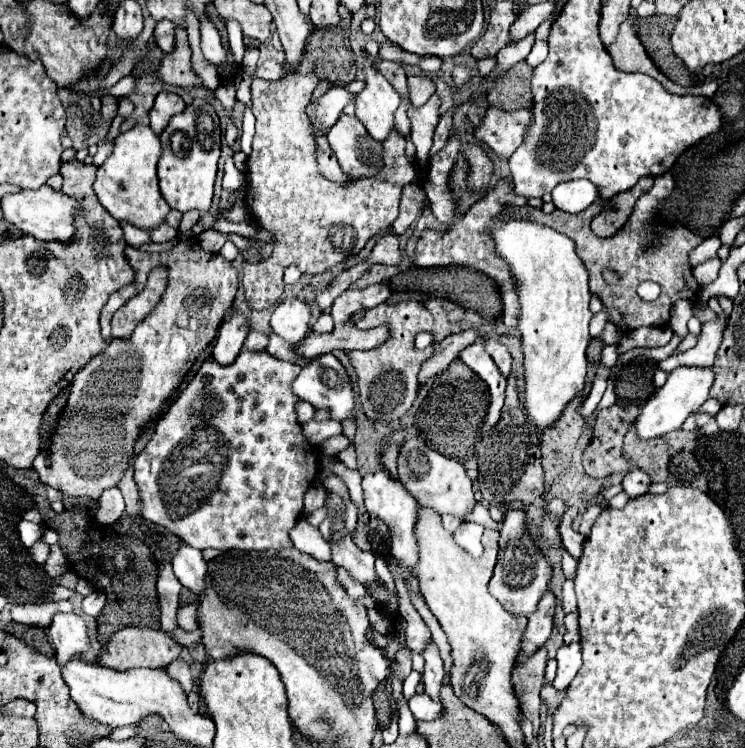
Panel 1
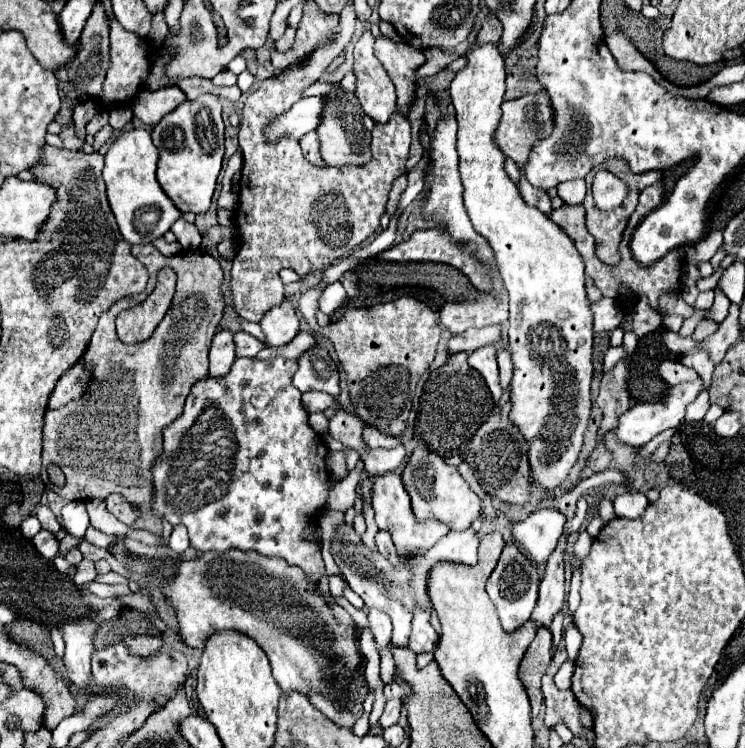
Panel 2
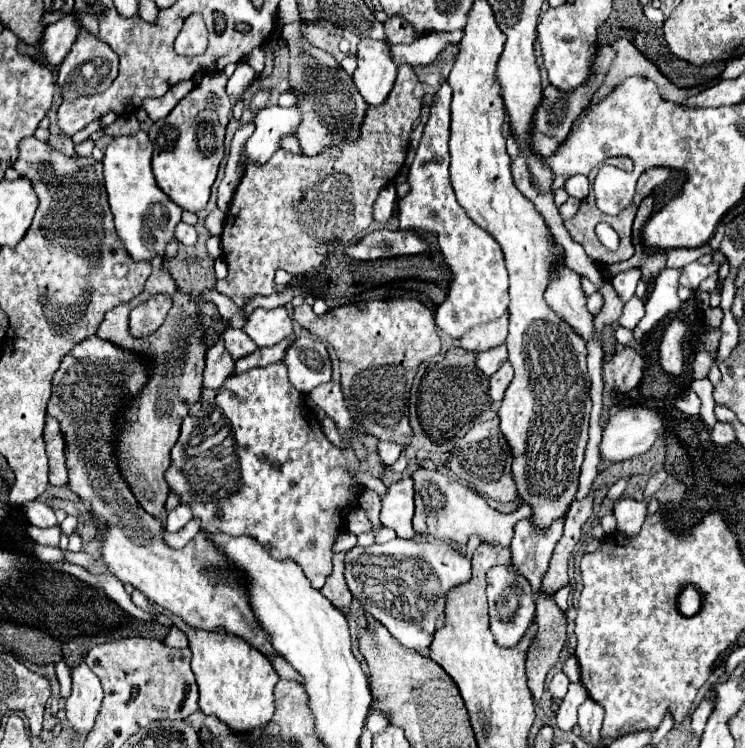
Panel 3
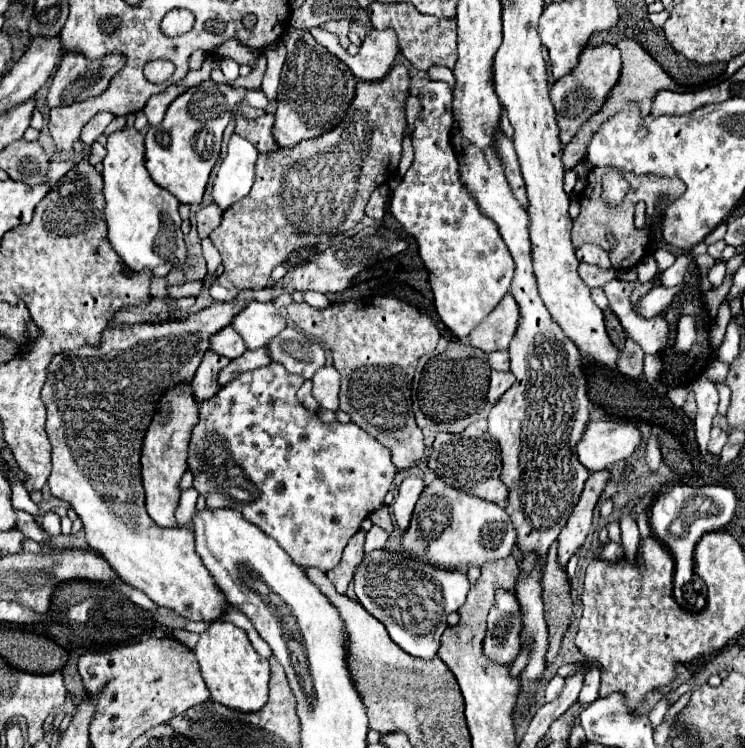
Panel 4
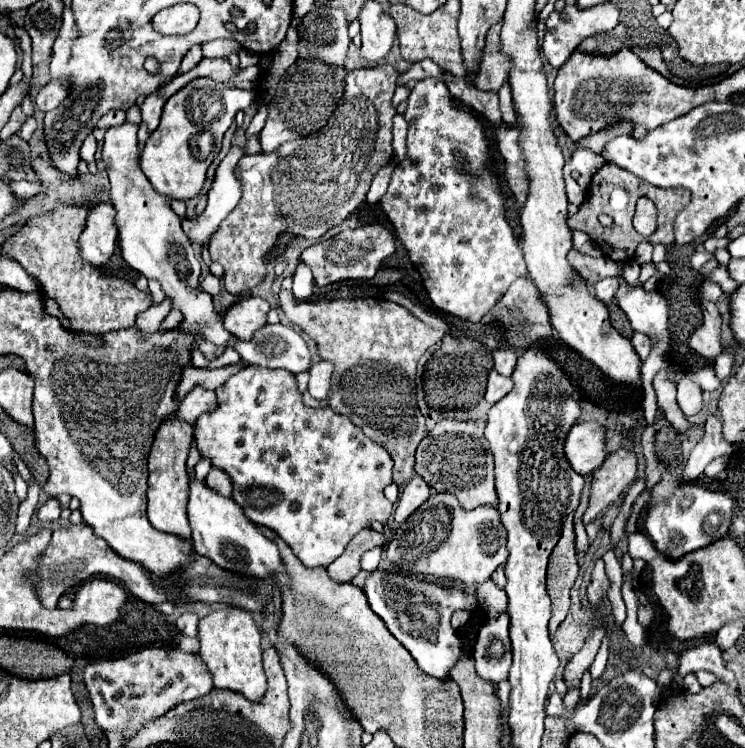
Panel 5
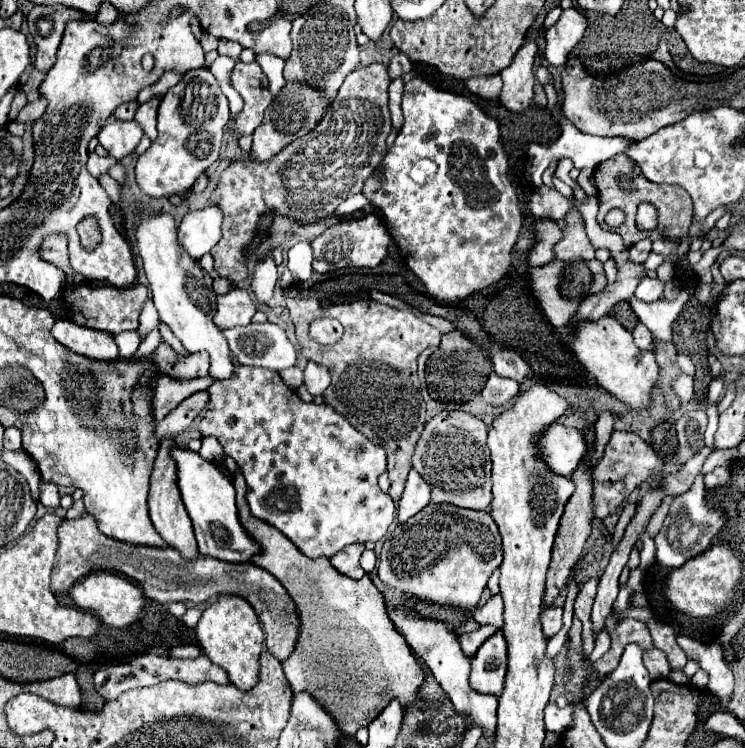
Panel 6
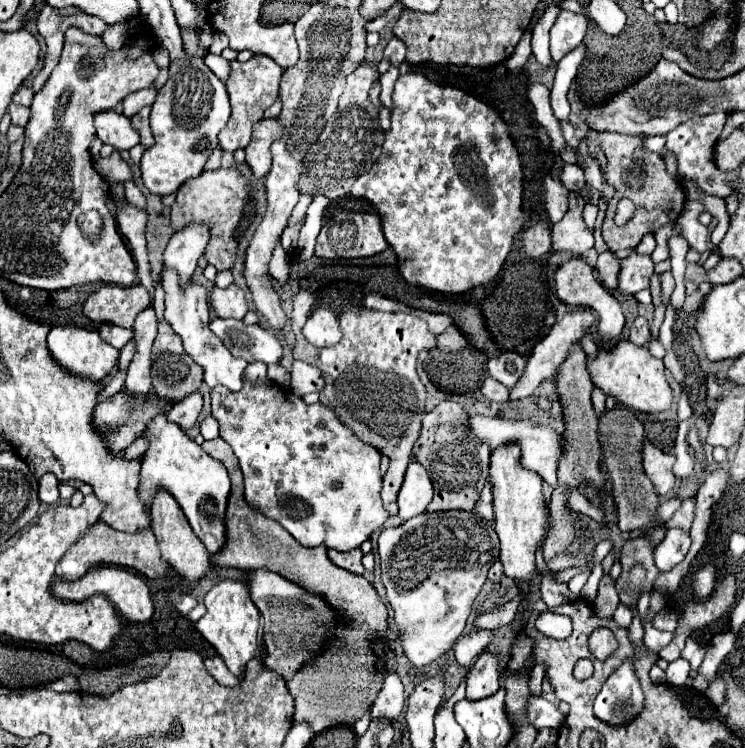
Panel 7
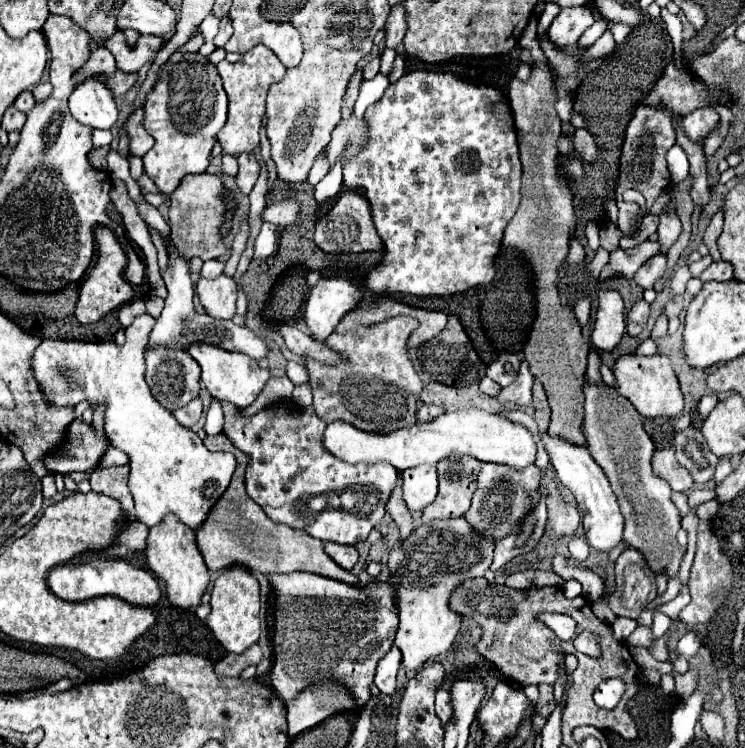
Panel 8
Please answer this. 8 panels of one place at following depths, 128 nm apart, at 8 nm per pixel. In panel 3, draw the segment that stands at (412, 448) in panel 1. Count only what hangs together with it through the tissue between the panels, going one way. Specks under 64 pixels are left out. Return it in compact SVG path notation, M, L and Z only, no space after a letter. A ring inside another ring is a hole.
M416 468L412 472L412 480L414 480L414 500L416 500L414 528L426 540L448 540L450 544L466 546L468 538L472 534L478 534L486 544L500 544L508 548L512 540L512 524L516 524L516 520L522 520L524 516L530 516L532 512L528 504L522 504L520 510L516 510L514 514L500 514L492 510L478 492L450 480L438 470Z

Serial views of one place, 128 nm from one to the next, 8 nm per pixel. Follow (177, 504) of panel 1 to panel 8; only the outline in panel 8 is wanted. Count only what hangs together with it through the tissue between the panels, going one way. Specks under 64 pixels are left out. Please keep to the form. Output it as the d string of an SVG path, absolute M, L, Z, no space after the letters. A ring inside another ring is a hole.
M220 402L224 412L224 434L230 442L250 456L246 468L246 492L248 496L260 504L260 508L276 522L288 524L294 530L300 530L312 538L322 542L336 542L354 546L368 538L370 530L382 520L384 506L388 500L388 492L392 484L398 480L396 468L390 464L348 464L344 460L334 458L322 444L326 422L318 418L314 406L296 408L292 402L272 404L252 418L240 416L240 408L228 402ZM354 486L370 486L378 496L378 504L370 514L360 516L346 510L324 508L320 514L310 508L310 500L318 496L326 496L330 492L342 494L344 488Z

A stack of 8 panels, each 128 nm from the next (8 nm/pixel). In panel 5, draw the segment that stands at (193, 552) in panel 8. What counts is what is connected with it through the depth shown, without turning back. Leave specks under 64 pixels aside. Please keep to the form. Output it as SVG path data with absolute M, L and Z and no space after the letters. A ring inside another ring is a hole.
M170 414L168 418L162 420L148 456L148 520L156 530L178 534L186 540L190 540L190 528L186 516L190 478L186 470L186 458L192 446L192 438L194 438L194 426L178 418L176 414Z

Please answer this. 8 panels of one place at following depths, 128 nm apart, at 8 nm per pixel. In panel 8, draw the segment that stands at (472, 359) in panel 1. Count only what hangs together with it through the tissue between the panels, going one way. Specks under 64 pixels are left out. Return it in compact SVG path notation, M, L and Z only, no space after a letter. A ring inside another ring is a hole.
M500 354L486 370L486 376L492 378L494 382L498 382L502 388L510 386L518 374L518 366L520 366L520 358L516 354Z

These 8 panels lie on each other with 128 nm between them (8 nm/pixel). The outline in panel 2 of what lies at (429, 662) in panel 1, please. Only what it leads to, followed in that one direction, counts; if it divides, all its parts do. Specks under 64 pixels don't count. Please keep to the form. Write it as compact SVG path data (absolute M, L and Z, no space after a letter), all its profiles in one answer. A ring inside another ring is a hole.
M386 472L384 476L378 476L374 480L374 486L372 486L372 496L374 496L372 498L372 508L376 512L376 524L378 524L380 530L386 530L386 532L392 534L398 556L404 562L414 558L416 554L422 554L428 548L432 548L450 530L442 522L436 520L418 522L414 518L414 512L412 512L412 506L410 506L410 496L404 490L404 484L402 484L402 480L400 480L400 476L396 472ZM428 604L426 610L422 608L420 612L414 610L414 618L412 618L412 634L410 634L410 650L416 654L434 654L436 646L438 646L438 634L434 632L434 628L430 626L430 614L432 614L432 606Z

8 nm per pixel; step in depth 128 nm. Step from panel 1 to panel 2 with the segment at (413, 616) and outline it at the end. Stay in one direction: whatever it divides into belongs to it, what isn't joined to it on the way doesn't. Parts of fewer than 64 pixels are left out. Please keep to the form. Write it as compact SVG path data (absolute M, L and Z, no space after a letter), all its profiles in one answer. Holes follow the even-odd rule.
M379 530L375 543L378 551L394 566L399 562L396 548L392 542L392 538L389 532Z

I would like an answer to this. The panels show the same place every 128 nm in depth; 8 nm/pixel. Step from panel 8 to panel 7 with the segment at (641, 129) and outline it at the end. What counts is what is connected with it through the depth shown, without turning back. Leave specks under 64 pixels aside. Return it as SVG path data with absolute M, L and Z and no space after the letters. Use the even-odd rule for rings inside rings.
M600 132L587 134L585 140L588 144L590 156L600 166L602 178L616 190L610 204L608 204L606 218L604 218L604 224L602 224L602 236L604 236L604 240L606 240L606 244L612 252L624 250L624 248L634 248L644 234L656 234L662 226L676 222L676 218L680 216L682 206L686 202L686 192L684 192L682 184L676 182L672 178L672 174L666 170L666 164L662 162L662 158L658 154L642 150L642 146L640 146L642 138L612 132ZM597 146L606 156L606 166L602 166L598 160ZM654 166L656 166L656 170L660 168L662 172L654 172ZM620 198L630 198L636 206L634 218L624 228L618 228L612 220L614 212L616 212L616 204L618 204Z

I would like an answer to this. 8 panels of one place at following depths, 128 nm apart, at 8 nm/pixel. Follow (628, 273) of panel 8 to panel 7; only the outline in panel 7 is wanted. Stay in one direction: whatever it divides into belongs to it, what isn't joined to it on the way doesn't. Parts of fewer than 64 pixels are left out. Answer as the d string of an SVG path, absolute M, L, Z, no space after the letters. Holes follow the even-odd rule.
M604 252L598 256L598 262L596 262L596 270L602 278L602 284L608 288L608 290L614 290L616 284L618 284L618 272L620 268L620 258L614 258L612 252Z

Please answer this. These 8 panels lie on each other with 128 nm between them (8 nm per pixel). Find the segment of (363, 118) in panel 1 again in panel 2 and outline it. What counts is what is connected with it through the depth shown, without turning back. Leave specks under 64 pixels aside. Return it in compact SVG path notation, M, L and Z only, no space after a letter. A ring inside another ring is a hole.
M370 30L356 42L354 60L356 96L360 106L376 124L386 124L396 110L396 92L388 72L374 56L374 38Z

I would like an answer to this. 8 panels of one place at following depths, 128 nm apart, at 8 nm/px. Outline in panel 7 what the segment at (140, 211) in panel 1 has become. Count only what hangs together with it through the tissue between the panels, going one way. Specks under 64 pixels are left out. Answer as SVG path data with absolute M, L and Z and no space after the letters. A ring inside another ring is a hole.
M114 110L96 114L96 130L98 138L116 150L130 150L140 142L140 134L132 128L132 122ZM162 268L160 272L160 282L164 288L164 318L170 324L170 328L182 338L186 352L204 368L204 382L214 388L218 384L230 388L230 390L240 390L242 388L242 374L244 368L248 366L246 360L236 360L228 348L222 344L222 340L218 336L214 336L208 328L210 324L210 302L208 302L208 290L200 284L188 282L186 288L180 286L180 278L176 274L176 270L170 268Z

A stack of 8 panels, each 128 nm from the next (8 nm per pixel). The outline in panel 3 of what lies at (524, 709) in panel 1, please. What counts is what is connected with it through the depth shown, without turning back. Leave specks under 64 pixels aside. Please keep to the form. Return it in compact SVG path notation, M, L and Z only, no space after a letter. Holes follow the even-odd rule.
M536 596L536 638L528 648L526 676L534 702L540 702L548 670L556 664L566 644L566 616L554 602L554 596Z

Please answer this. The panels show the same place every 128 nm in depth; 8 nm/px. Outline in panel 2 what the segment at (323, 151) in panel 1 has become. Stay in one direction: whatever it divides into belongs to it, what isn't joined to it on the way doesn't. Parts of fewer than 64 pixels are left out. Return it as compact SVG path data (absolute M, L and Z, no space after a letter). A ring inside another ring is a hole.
M308 132L308 134L300 140L300 146L302 146L304 156L306 156L314 166L320 166L320 168L326 166L326 162L324 162L322 156L320 156L320 140L318 140L318 134L316 134L316 132Z

